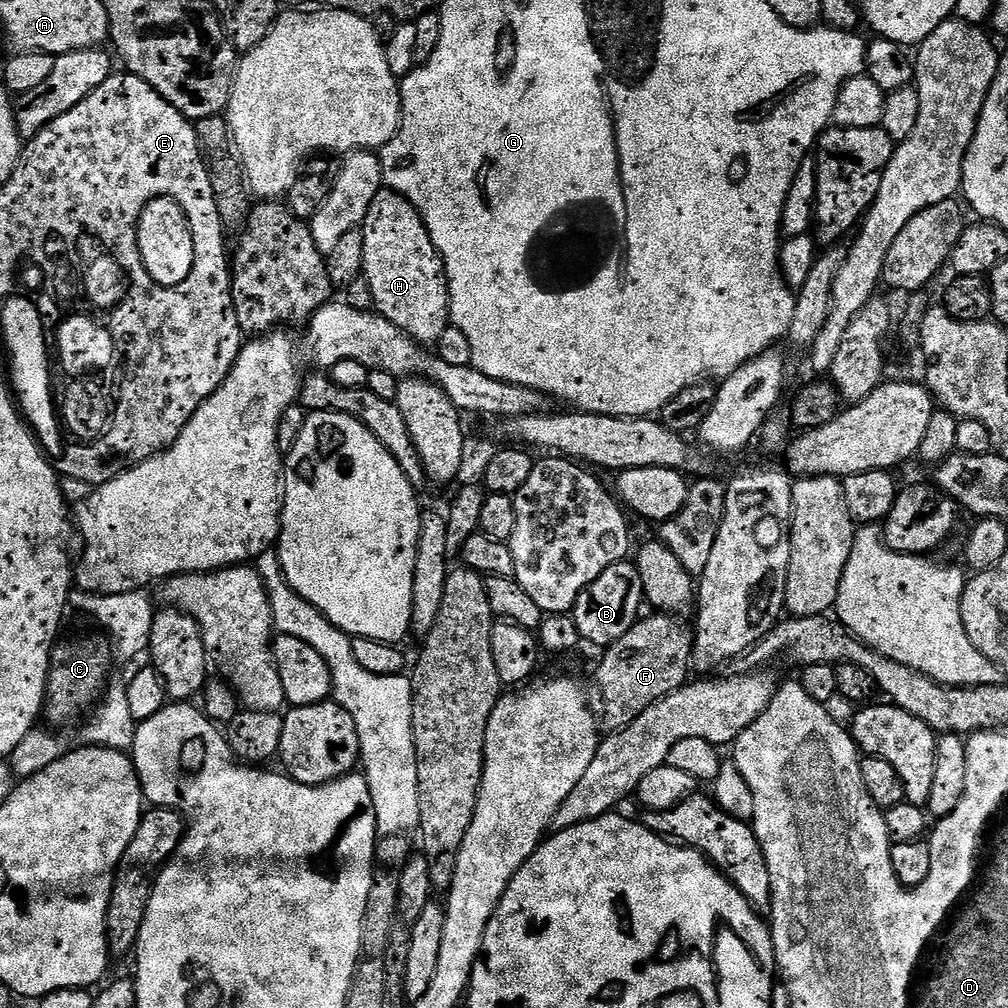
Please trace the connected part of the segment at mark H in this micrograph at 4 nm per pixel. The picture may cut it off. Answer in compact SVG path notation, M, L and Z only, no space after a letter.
M381 190L362 225L366 254L362 276L368 280L375 311L421 346L435 345L450 326L448 275L418 210L404 196Z

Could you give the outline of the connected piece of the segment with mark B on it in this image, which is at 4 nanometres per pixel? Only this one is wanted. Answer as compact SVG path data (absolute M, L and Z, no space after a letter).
M621 562L610 566L576 599L574 615L578 622L581 641L603 650L622 634L629 632L641 619L640 607L645 607L644 582L635 563Z

